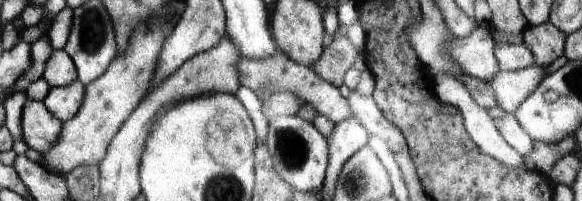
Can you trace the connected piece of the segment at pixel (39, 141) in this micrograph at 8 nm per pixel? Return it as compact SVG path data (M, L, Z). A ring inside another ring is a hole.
M29 99L23 114L22 125L26 144L42 154L50 153L60 140L64 123L49 110L45 101Z

